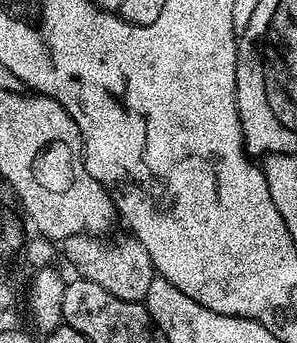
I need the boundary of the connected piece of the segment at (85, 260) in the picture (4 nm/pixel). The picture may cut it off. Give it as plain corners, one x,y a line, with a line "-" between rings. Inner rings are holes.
90,235
68,236
60,241
59,248
65,260
74,268
76,275
87,282
95,282
103,286
107,294
115,294
115,298
144,301
151,286
155,269
144,246
135,238
128,238
122,244
103,244

